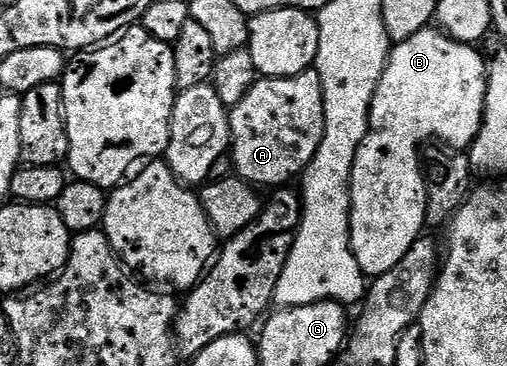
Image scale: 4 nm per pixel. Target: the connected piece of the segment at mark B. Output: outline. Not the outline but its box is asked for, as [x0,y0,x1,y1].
[350,28,488,276]

